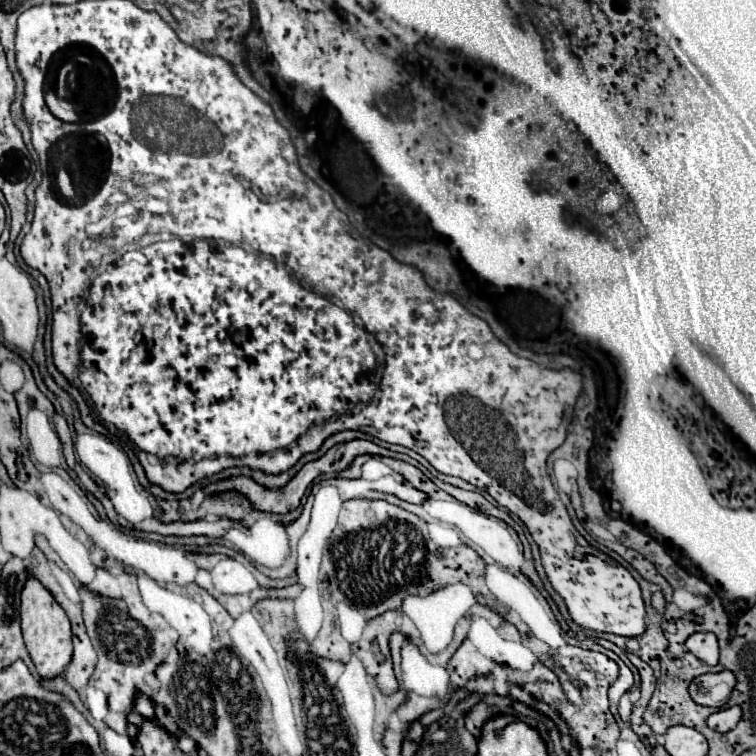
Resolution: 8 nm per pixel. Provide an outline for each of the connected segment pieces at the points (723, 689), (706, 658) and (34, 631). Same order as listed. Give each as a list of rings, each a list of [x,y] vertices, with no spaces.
[[[732,671],[700,675],[690,683],[690,697],[698,705],[722,709],[728,703],[734,685],[736,685],[736,679]]]
[[[694,633],[686,641],[686,649],[706,665],[718,663],[718,639],[714,633]]]
[[[28,579],[22,591],[22,605],[20,605],[20,617],[22,617],[22,633],[24,641],[30,653],[30,659],[42,679],[56,679],[64,675],[64,669],[72,661],[72,633],[70,633],[70,621],[62,607],[58,607],[56,599],[38,583],[38,579]]]

